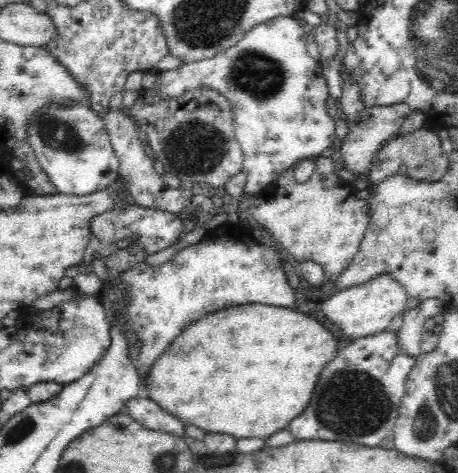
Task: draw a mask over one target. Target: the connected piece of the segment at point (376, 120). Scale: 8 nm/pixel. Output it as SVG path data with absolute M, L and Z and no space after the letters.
M340 71L342 82L342 98L340 98L340 110L344 115L344 122L348 125L348 133L341 142L338 152L342 155L342 165L348 170L352 170L354 175L360 176L373 166L375 156L384 149L384 144L388 140L395 140L402 124L413 112L408 104L392 104L391 106L370 107L361 100L360 88L352 79L353 76Z

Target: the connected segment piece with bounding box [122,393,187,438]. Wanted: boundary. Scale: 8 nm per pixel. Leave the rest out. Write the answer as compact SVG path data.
M143 393L131 398L125 404L122 412L126 412L132 420L143 424L144 428L167 432L182 438L187 435L185 434L185 423L160 408L156 402Z

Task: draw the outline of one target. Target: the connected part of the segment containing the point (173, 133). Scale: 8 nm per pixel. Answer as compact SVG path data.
M204 87L185 91L176 98L165 98L152 90L141 89L137 92L138 99L130 107L131 118L137 125L151 157L162 164L165 172L170 172L182 182L211 186L219 191L223 191L230 178L242 172L244 154L234 134L231 105L224 96Z

